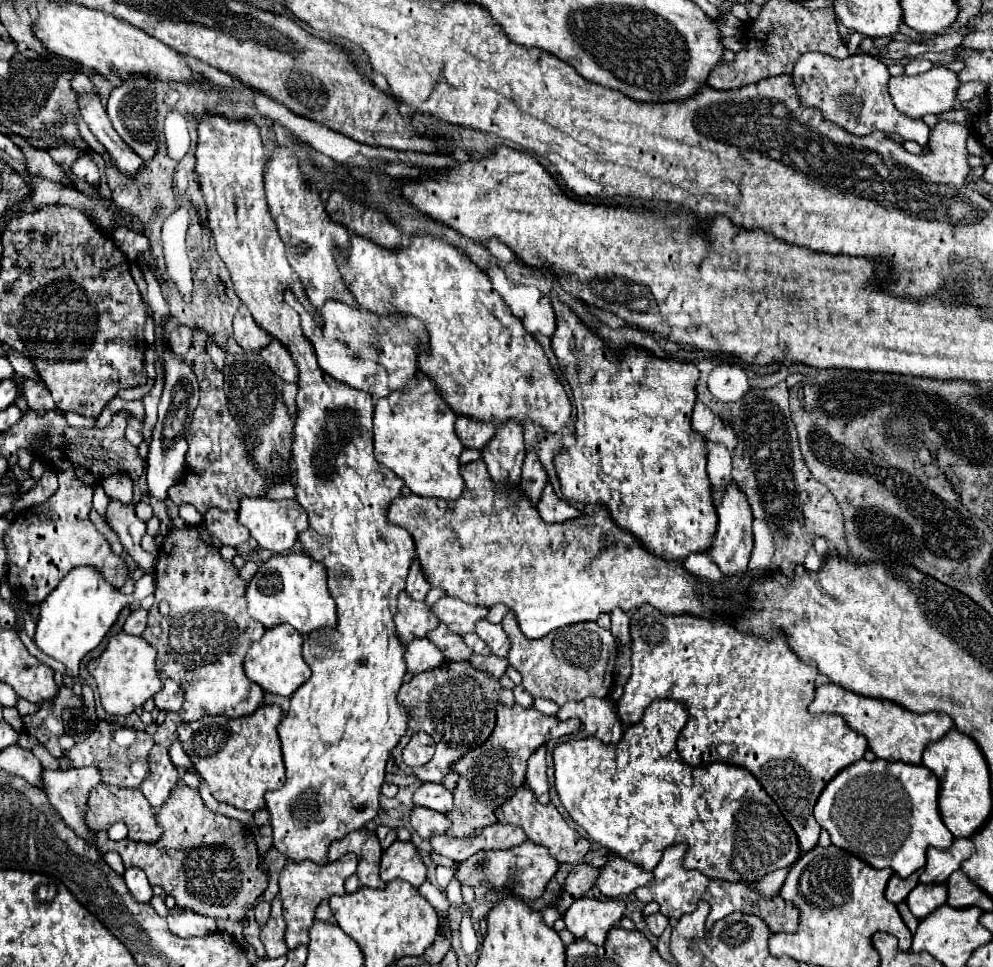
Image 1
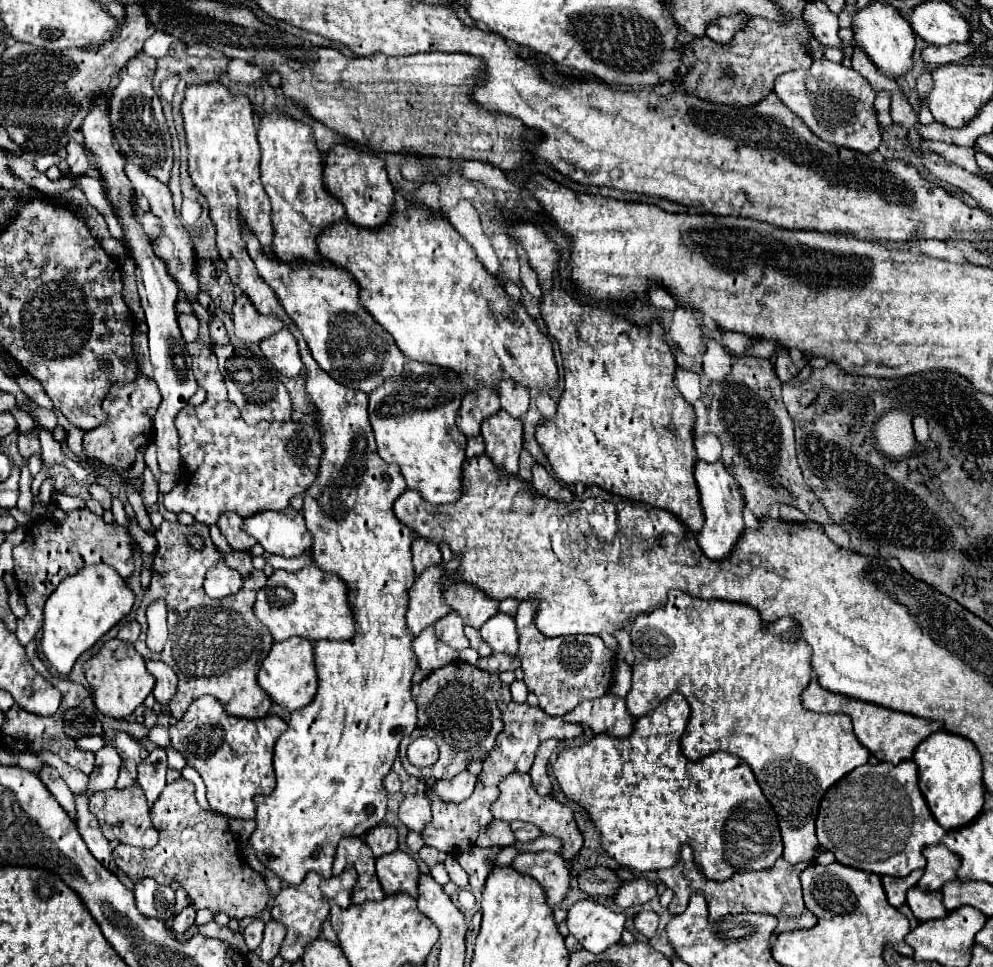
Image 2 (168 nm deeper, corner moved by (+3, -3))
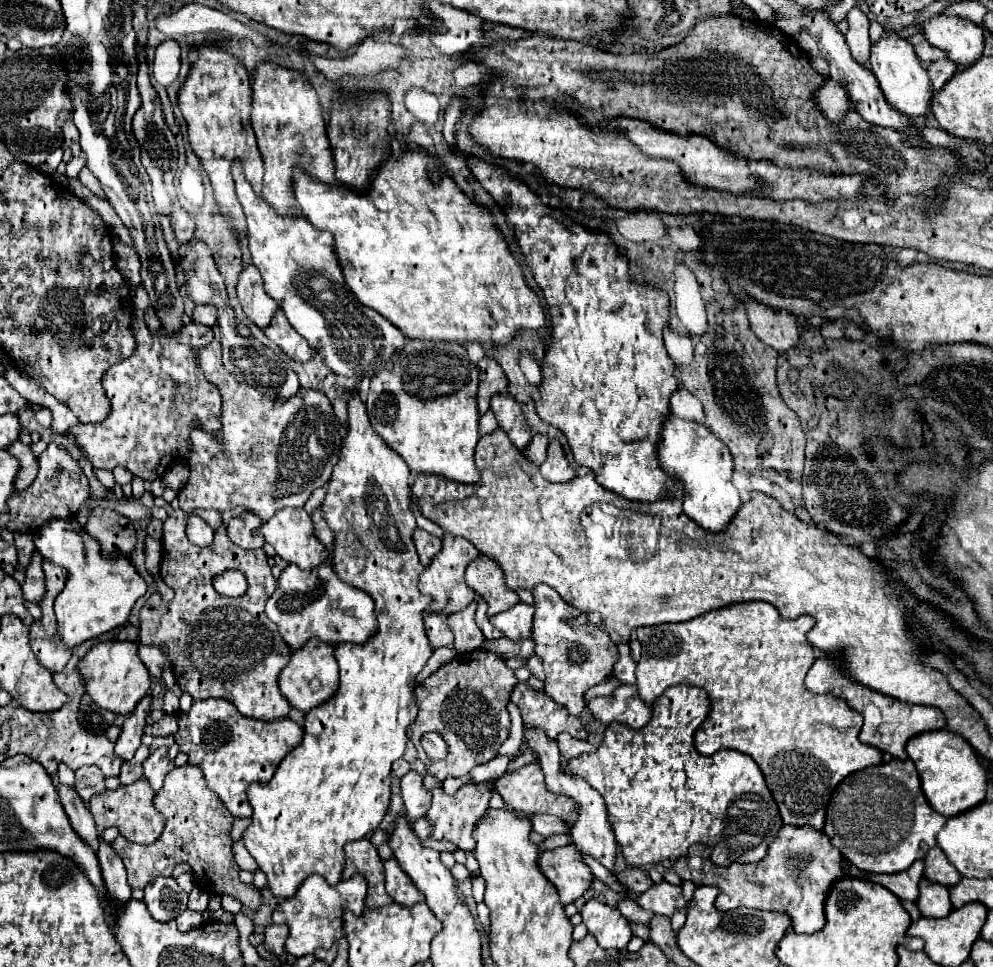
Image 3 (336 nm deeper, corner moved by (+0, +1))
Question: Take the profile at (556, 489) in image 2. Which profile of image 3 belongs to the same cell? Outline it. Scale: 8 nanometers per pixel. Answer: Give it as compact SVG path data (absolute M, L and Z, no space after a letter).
M550 440L548 456L540 466L540 472L548 482L568 482L576 476L576 470L570 466L558 440Z

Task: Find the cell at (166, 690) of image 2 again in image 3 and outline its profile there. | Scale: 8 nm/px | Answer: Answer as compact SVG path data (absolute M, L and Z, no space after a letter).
M138 644L138 656L140 660L144 662L144 666L148 668L148 672L154 676L154 678L162 678L162 666L164 666L164 656L160 652L158 646L144 646L144 644Z

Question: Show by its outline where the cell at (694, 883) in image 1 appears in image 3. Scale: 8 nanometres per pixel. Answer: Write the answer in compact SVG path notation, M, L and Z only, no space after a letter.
M782 824L780 832L776 834L776 842L770 844L768 854L764 860L754 862L754 864L732 864L728 866L716 866L710 860L710 848L702 846L702 856L684 856L672 868L678 872L682 880L690 880L696 886L706 884L706 886L716 886L720 888L720 894L716 898L716 908L720 912L736 910L736 908L756 908L756 910L776 910L776 912L786 912L792 916L792 930L794 932L804 932L812 934L824 928L826 916L824 916L824 904L828 898L828 892L834 884L834 880L846 878L848 868L846 868L846 858L842 852L828 840L828 836L822 830L816 828L792 828L788 824Z

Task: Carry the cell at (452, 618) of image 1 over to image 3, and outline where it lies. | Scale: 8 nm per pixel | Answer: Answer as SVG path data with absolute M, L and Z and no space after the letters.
M478 556L466 570L466 582L468 586L482 598L486 598L488 602L488 616L494 616L498 612L504 612L508 608L512 608L520 598L514 590L508 590L504 584L504 572L500 570L500 566L496 566L496 560L488 558L488 556Z

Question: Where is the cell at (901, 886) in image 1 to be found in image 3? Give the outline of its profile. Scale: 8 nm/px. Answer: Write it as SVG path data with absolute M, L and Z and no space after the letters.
M916 860L908 870L904 872L896 872L896 874L866 874L862 870L856 870L856 866L850 864L850 876L852 878L862 878L868 876L868 880L882 884L884 888L888 888L892 894L896 894L900 900L916 900L920 890L918 890L918 882L924 874L924 860Z

